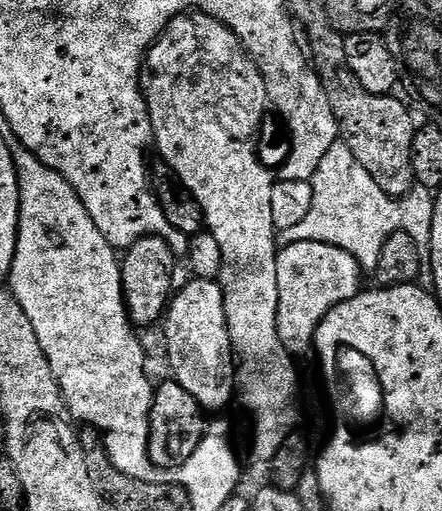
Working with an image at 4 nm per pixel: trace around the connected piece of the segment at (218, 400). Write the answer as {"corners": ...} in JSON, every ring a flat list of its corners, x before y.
{"corners":[[195,276,194,281,190,281,182,290,175,292,173,296,170,297,168,304,164,312,164,320,161,322,160,330,166,336,166,357,170,360,170,369,172,372,173,380,180,383,180,387,184,387,184,391,188,391,188,395,192,395,192,399,196,399,199,409,203,411,209,411,209,409,222,409,226,404,231,404,232,398,236,393,235,377,236,377,236,365,232,360,232,350,230,348,230,336,228,335,228,323,226,322,226,312,224,311,224,295,222,294,222,289,219,287,217,280]]}

